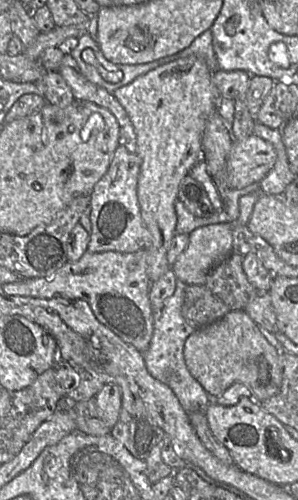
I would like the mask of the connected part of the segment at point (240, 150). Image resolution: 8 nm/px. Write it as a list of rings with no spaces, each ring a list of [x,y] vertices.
[[[252,134],[241,141],[231,142],[227,162],[227,186],[229,189],[242,189],[253,183],[259,183],[273,168],[277,154],[271,143]]]

